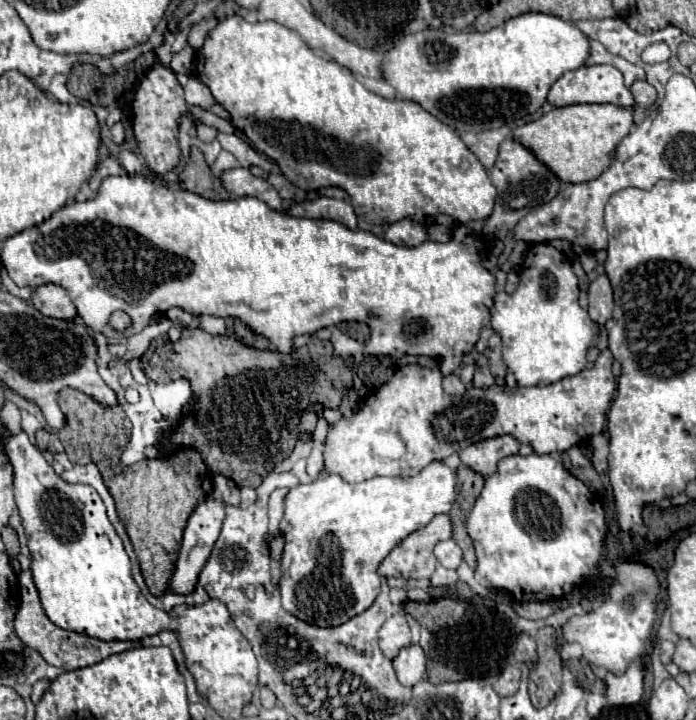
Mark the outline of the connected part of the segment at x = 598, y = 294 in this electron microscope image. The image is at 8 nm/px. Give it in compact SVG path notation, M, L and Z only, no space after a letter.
M606 275L596 277L590 287L588 287L588 313L590 319L604 325L608 319L612 319L612 309L614 309L614 299L612 299L612 287Z

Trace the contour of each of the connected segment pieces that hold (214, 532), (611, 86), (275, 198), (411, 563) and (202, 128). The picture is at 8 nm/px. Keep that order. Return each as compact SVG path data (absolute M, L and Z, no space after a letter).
M208 497L190 515L188 525L184 529L184 539L182 539L182 547L180 547L178 561L176 561L176 571L174 571L172 583L170 583L170 591L172 593L176 593L176 595L188 595L188 593L192 593L196 589L198 575L200 575L202 567L206 565L206 561L210 557L210 551L212 551L212 547L214 547L214 543L216 543L216 539L220 535L220 527L222 527L224 515L226 515L224 509L226 509L224 503L218 503L212 497Z
M582 65L576 71L568 71L558 77L548 93L548 103L552 107L564 107L566 103L614 103L622 107L632 107L632 93L624 87L622 73L612 65Z
M230 169L222 175L222 183L224 187L238 195L238 197L256 197L260 201L264 201L270 209L274 211L282 211L282 199L278 195L278 191L262 177L254 177L248 169Z
M436 515L424 529L410 533L402 539L380 563L378 575L404 577L404 579L428 579L436 569L436 557L432 553L440 539L452 537L452 525L448 515Z
M198 123L198 125L196 125L196 131L198 131L198 139L200 139L200 141L204 141L204 143L214 141L214 139L216 139L216 135L218 135L218 129L208 127L208 125L202 125L202 123Z

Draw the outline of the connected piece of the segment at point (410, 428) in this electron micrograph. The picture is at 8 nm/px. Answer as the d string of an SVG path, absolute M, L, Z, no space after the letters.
M602 349L596 365L592 369L584 369L582 375L566 377L558 383L546 387L520 387L514 391L494 385L490 389L472 389L464 397L450 397L442 389L442 375L438 369L428 369L422 365L406 365L400 367L394 377L384 383L376 393L372 393L362 409L352 419L340 419L336 425L328 429L326 449L324 449L324 469L326 473L336 473L350 483L358 483L372 477L412 477L418 475L430 461L442 461L452 453L466 449L472 443L482 439L514 435L520 443L532 445L534 453L562 453L590 437L594 431L604 431L606 411L616 391L616 379L612 375L612 353L610 349Z

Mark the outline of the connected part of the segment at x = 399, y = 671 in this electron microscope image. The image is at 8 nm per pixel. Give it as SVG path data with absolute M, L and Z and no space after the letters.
M408 645L398 653L398 657L392 663L398 681L406 687L416 685L426 675L426 655L420 649L420 645Z

